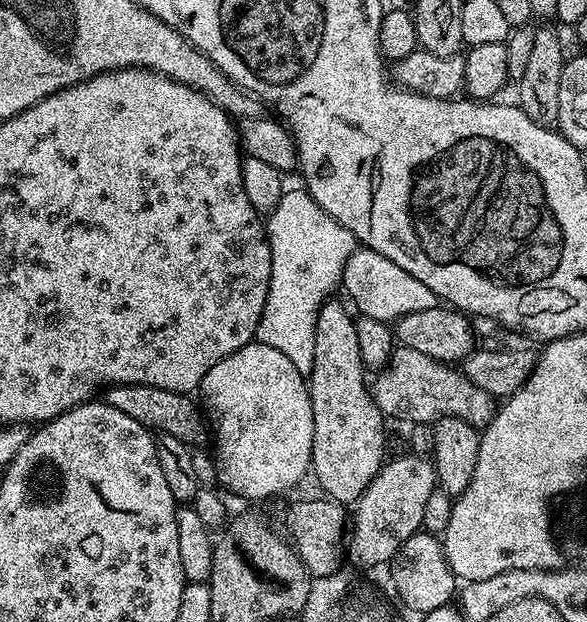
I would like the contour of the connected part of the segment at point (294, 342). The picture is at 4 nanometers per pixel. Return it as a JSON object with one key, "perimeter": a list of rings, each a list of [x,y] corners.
{"perimeter":[[[288,187],[281,202],[265,220],[267,241],[271,251],[269,294],[265,310],[255,331],[255,340],[273,346],[297,366],[304,378],[313,370],[313,338],[317,334],[317,314],[326,300],[332,299],[334,288],[343,282],[345,262],[357,247],[353,233],[345,230],[302,187]]]}

